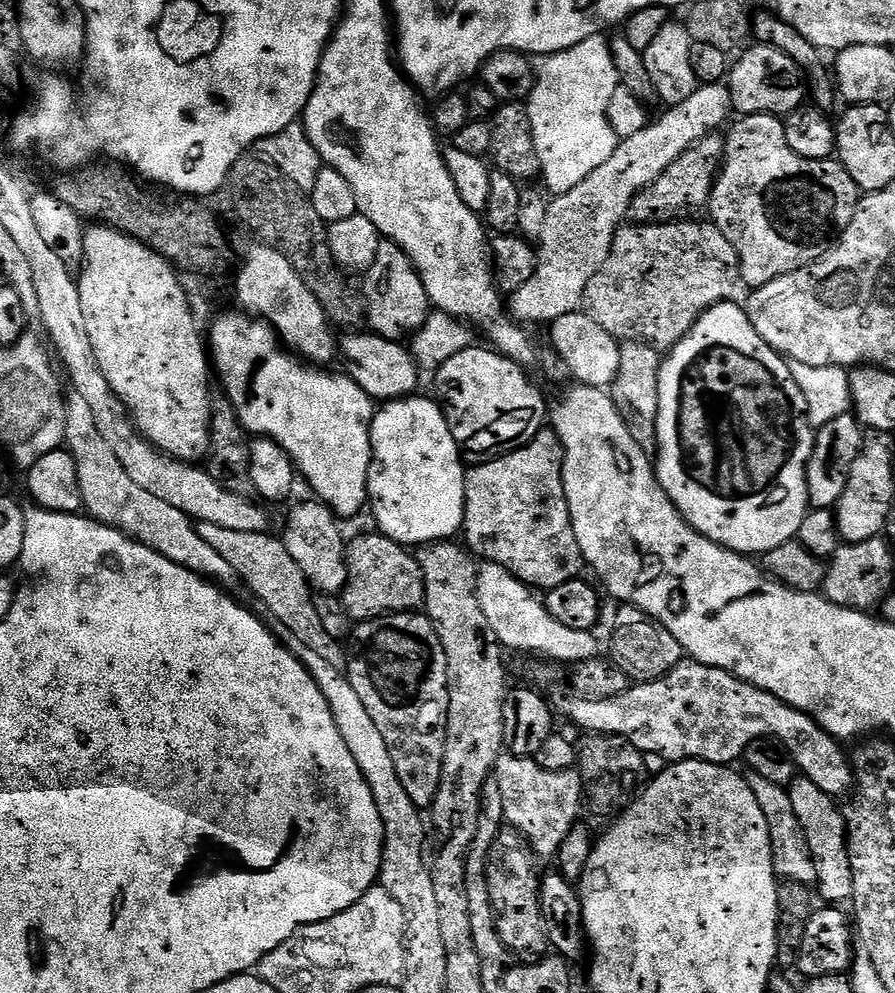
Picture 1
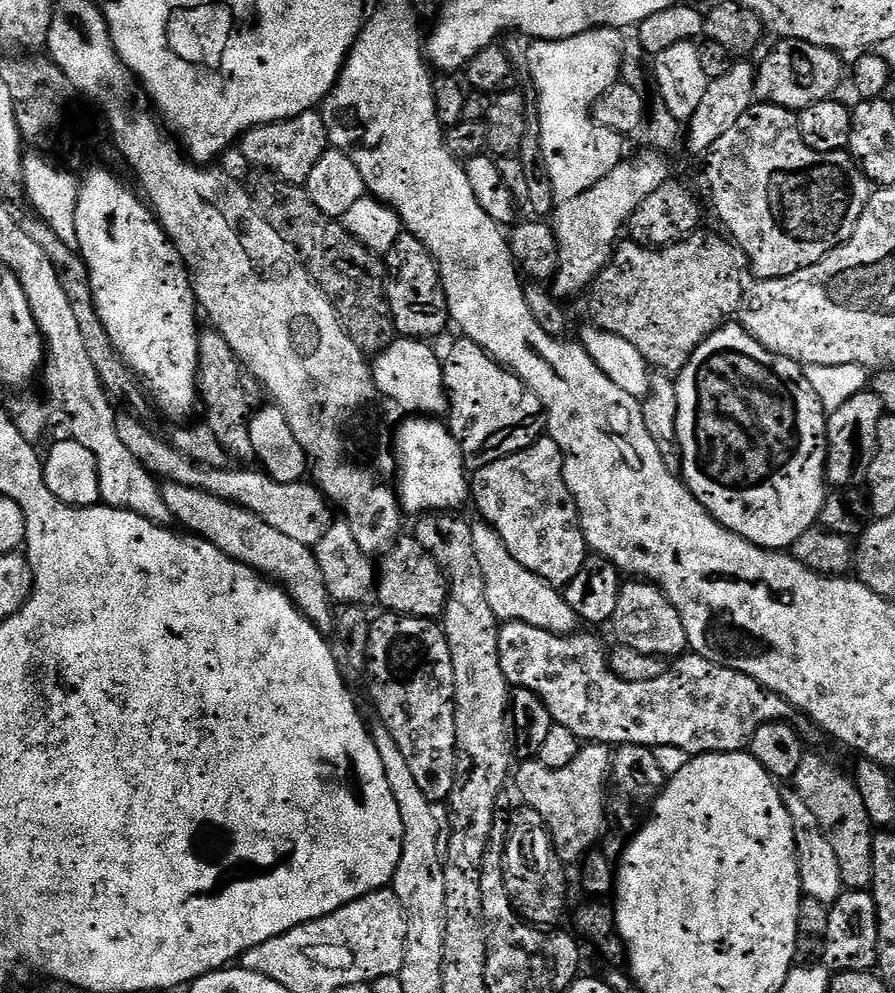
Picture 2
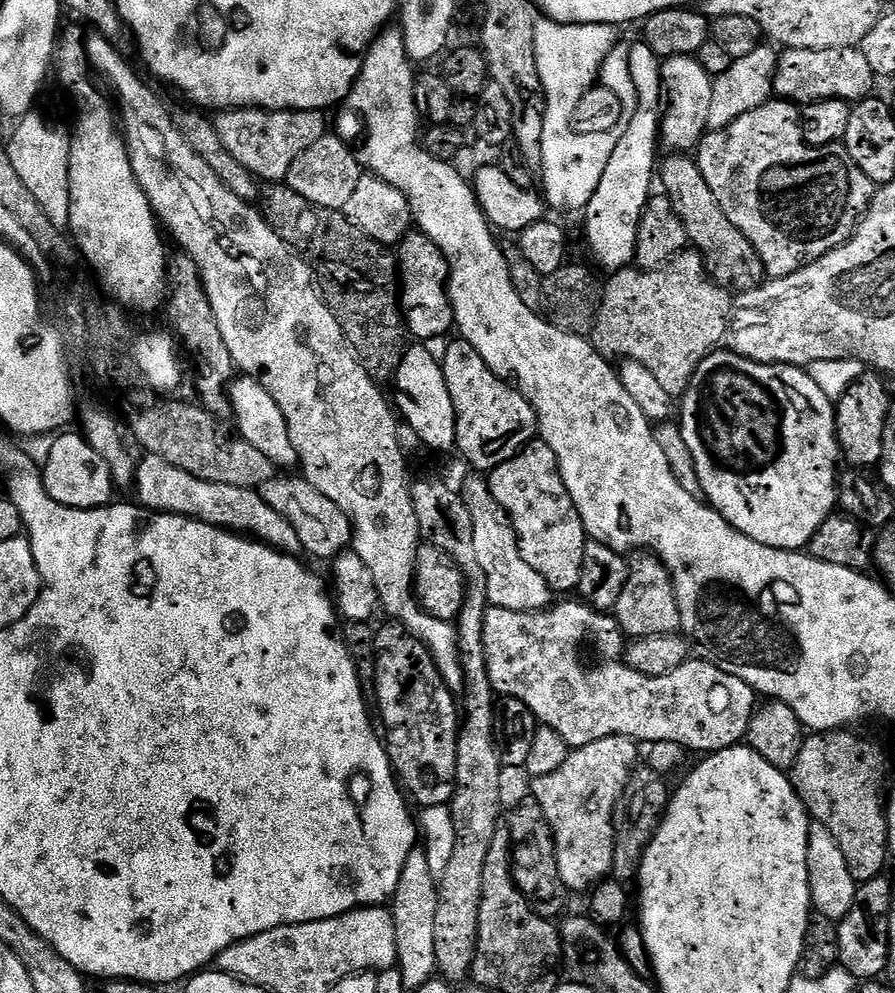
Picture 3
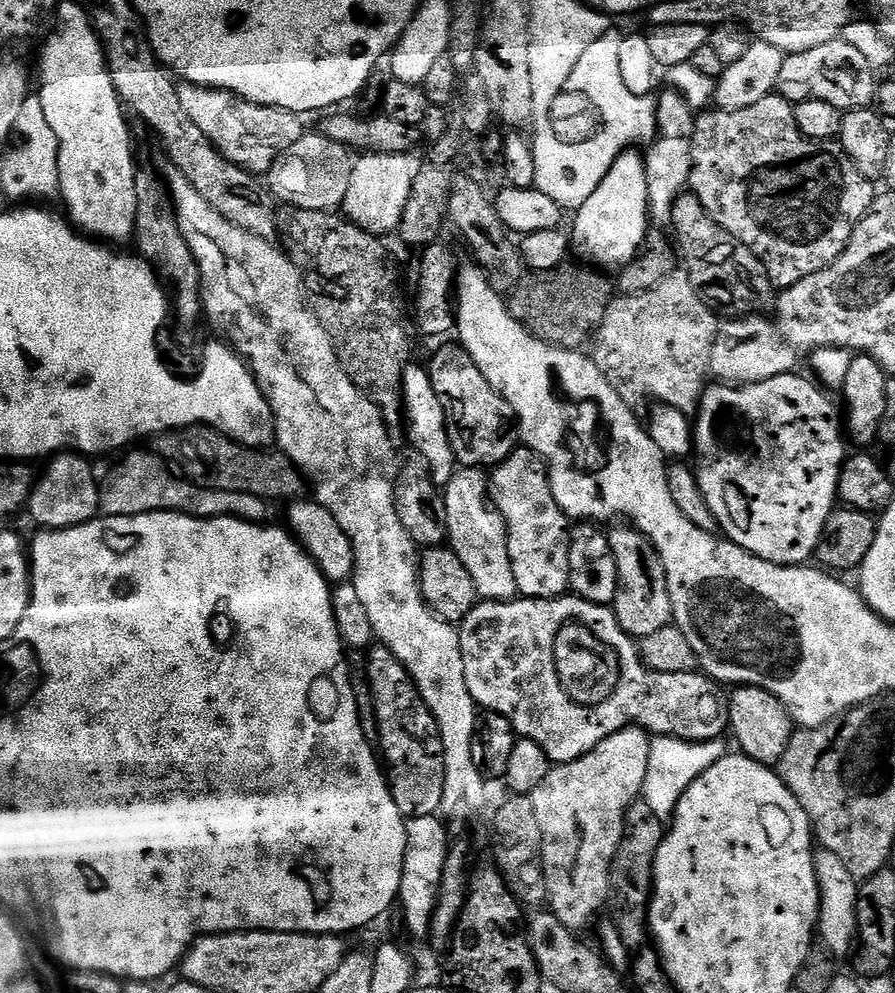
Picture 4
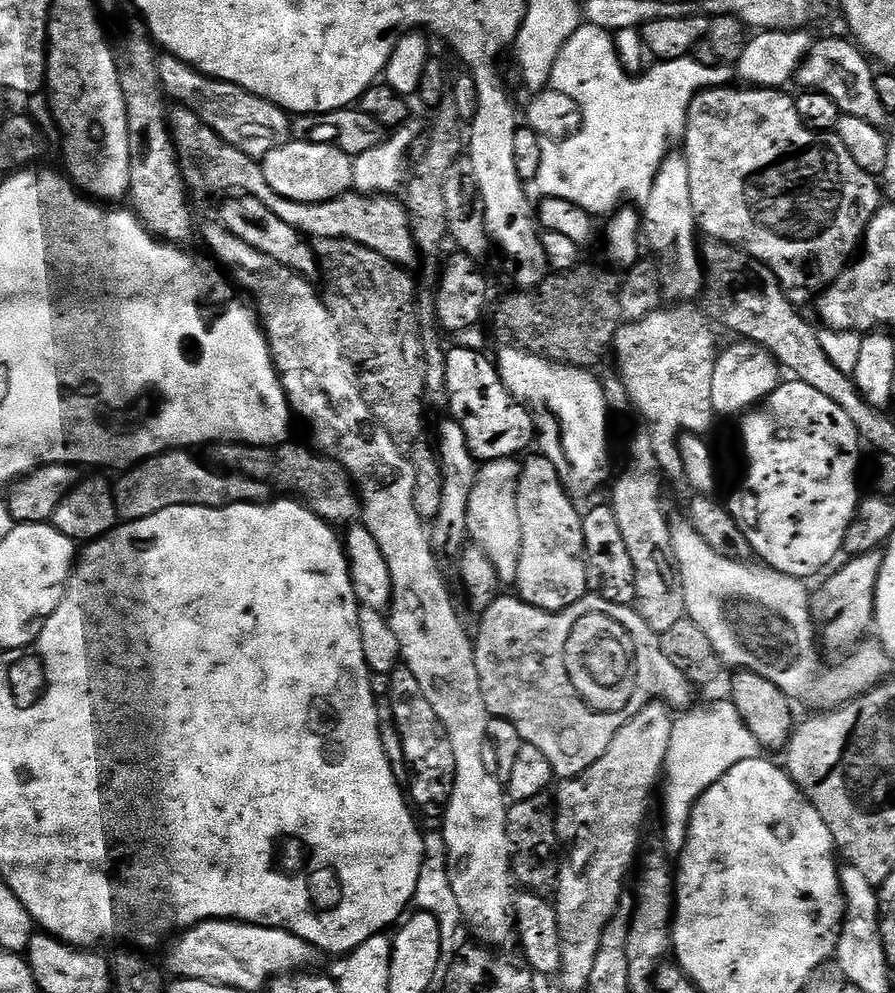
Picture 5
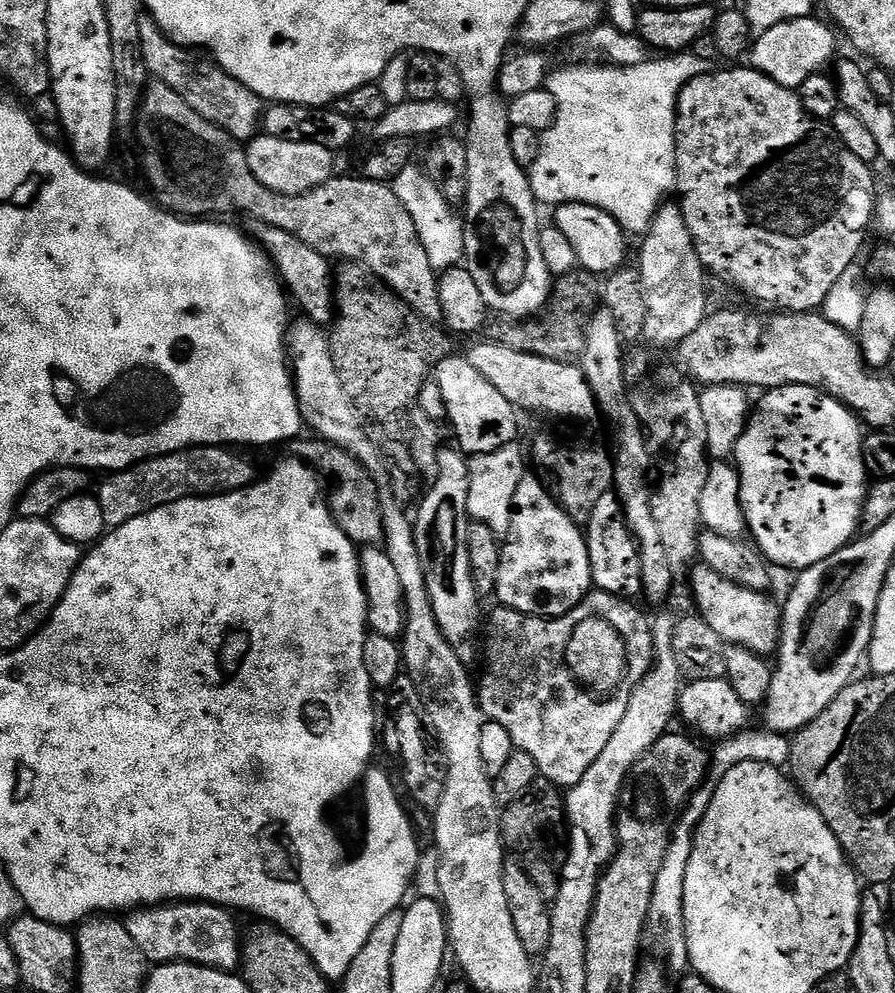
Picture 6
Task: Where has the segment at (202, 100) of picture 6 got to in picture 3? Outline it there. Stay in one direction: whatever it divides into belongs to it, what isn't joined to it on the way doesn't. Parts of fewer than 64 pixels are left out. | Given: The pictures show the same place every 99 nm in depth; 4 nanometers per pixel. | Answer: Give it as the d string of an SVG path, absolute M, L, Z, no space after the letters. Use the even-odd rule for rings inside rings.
M234 108L224 110L215 117L218 138L234 158L253 177L264 182L280 182L303 152L326 134L323 111L293 112L291 110L265 110L262 108Z

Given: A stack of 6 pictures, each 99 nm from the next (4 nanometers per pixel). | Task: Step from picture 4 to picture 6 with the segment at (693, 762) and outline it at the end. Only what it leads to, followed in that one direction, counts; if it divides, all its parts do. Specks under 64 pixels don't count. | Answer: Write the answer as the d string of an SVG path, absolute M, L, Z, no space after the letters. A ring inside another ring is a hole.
M749 727L741 730L735 736L729 736L715 745L716 753L710 756L710 771L703 784L696 789L696 793L688 799L688 805L680 813L676 827L672 830L672 841L666 850L666 858L662 862L662 870L658 870L658 878L654 882L652 905L648 911L648 928L650 940L656 943L656 948L661 952L663 963L676 974L683 973L689 967L688 943L684 937L684 887L686 886L686 866L690 862L692 853L692 840L696 837L696 827L702 822L706 810L712 801L712 793L721 778L730 774L734 766L742 762L760 760L778 769L783 769L792 758L792 741L785 733L774 732L767 727ZM752 728L752 729L751 729ZM749 731L749 732L748 732ZM664 955L664 956L663 956ZM672 967L672 968L671 968ZM684 968L684 969L683 969Z

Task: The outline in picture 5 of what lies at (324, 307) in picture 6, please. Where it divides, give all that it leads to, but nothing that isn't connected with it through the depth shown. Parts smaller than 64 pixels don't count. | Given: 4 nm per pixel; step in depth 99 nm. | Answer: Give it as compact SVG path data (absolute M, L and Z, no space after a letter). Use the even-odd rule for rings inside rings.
M243 194L233 195L224 204L219 219L224 227L229 228L238 238L250 246L254 246L259 252L266 254L279 261L280 264L287 265L288 268L300 273L305 278L315 277L318 272L318 261L316 258L316 249L306 239L303 232L300 232L294 226L290 226L278 218L269 208L264 206L258 198L246 196Z

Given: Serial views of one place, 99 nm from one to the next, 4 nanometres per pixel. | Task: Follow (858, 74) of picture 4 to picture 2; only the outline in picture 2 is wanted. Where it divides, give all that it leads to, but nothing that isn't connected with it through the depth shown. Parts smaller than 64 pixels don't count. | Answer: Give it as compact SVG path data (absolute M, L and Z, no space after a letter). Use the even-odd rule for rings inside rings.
M781 39L780 44L776 44L764 56L760 68L754 72L754 92L757 97L765 104L777 104L783 108L799 110L810 106L814 102L822 102L823 100L831 100L837 95L836 91L840 88L840 83L845 83L846 68L844 72L844 64L841 53L832 52L829 48L819 48L810 42L802 42L801 40L785 40Z

